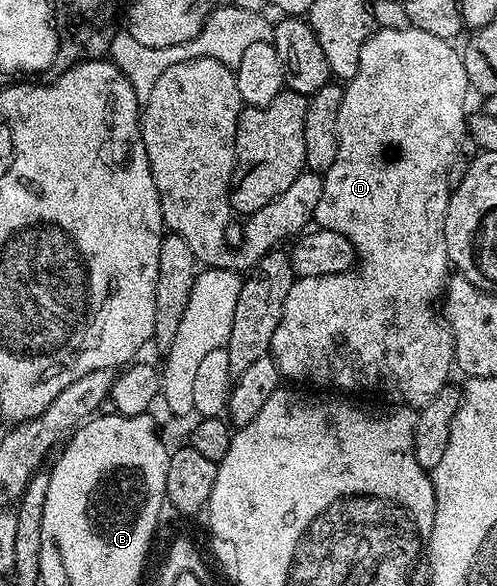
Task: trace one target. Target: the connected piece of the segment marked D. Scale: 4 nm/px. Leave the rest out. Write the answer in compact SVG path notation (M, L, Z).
M402 25L402 26L403 26L403 27L383 27L383 28L381 28L381 29L380 29L380 31L379 31L379 28L378 28L378 29L375 29L375 30L372 30L372 33L371 33L371 36L369 36L369 38L367 38L367 40L366 40L366 41L365 41L365 45L364 45L364 46L363 46L363 48L362 48L362 49L361 49L361 61L360 61L360 62L359 62L359 64L358 64L358 65L357 65L357 73L356 73L356 74L355 74L355 76L354 76L354 77L352 77L352 79L351 79L351 80L349 80L349 82L348 82L348 83L347 83L347 84L346 84L346 86L344 86L344 88L343 88L343 100L342 100L342 101L341 101L341 113L337 113L337 137L338 137L338 138L339 138L339 148L338 148L338 149L337 149L337 161L333 161L333 165L332 165L332 166L331 166L331 167L330 167L330 169L329 169L329 170L328 170L328 171L326 171L326 172L325 172L325 174L324 174L324 175L323 175L323 192L322 192L322 193L321 193L321 201L317 201L317 209L316 209L316 210L315 210L315 217L314 217L314 222L315 222L315 223L316 223L316 224L318 224L318 226L319 226L319 227L320 227L320 228L322 228L322 230L325 230L325 231L336 231L336 232L337 232L337 233L341 233L341 234L342 234L342 235L344 235L344 237L345 237L345 238L346 238L346 239L347 239L347 240L348 240L348 241L350 241L350 243L352 243L352 244L353 244L353 245L354 245L354 247L355 247L355 254L356 254L356 256L357 256L357 262L356 262L356 264L355 264L355 266L354 266L354 267L352 267L352 268L351 268L351 270L350 270L350 271L342 271L342 272L341 272L341 273L337 273L337 274L336 274L336 275L322 275L322 276L321 276L321 277L305 277L305 278L304 278L304 279L301 279L301 278L296 278L296 280L295 280L295 283L294 283L294 285L293 285L293 286L292 286L292 287L288 287L288 288L286 288L286 291L285 291L285 294L287 294L287 296L285 296L285 297L284 297L284 299L283 299L283 300L281 300L281 306L282 306L282 309L283 309L283 316L282 316L282 317L281 317L281 321L280 321L280 322L279 322L279 324L278 324L278 325L277 325L277 333L273 333L273 341L272 341L272 342L271 342L271 350L270 350L270 352L269 352L269 354L270 354L270 356L271 356L271 358L272 358L272 359L274 359L274 361L275 361L275 364L276 364L276 365L278 365L278 366L279 366L279 373L280 373L280 376L282 376L282 378L283 378L283 379L284 379L284 380L287 380L287 379L292 379L292 381L291 381L291 380L287 380L287 381L290 381L290 382L291 382L291 383L292 383L292 384L295 384L295 385L303 385L303 384L299 384L299 383L312 383L312 385L313 385L313 386L315 386L315 387L336 387L336 389L337 389L337 390L339 390L339 391L336 391L336 392L339 392L339 393L347 393L347 392L343 392L343 391L384 391L384 393L385 393L385 394L387 394L387 395L400 395L400 397L401 397L401 398L403 398L403 399L400 399L400 400L402 400L402 402L403 402L403 403L404 403L404 404L407 404L407 405L410 405L410 406L412 406L412 407L414 407L414 408L416 408L416 409L419 409L419 408L422 408L422 407L423 407L423 406L424 406L424 405L426 405L426 403L428 403L428 402L429 402L429 401L433 401L433 397L437 397L437 393L438 393L438 392L439 392L439 391L440 391L440 390L441 390L441 388L443 388L443 387L445 387L445 386L448 386L448 383L449 383L449 380L450 380L450 379L447 379L447 378L449 378L449 377L450 377L450 375L451 375L451 367L452 367L452 371L453 371L453 364L454 364L454 363L455 363L455 342L454 342L454 341L452 341L452 340L451 340L451 328L450 328L450 327L448 327L448 326L447 326L447 324L446 324L446 322L444 322L444 320L443 320L443 319L442 319L442 318L441 318L441 315L440 315L440 312L439 312L439 311L438 311L438 310L437 310L437 304L438 304L438 303L439 303L439 302L440 302L440 299L441 299L441 296L442 296L442 295L443 295L443 294L444 294L444 291L445 291L445 288L446 288L446 286L447 286L447 281L448 281L448 278L449 278L449 260L448 260L448 258L447 258L447 246L446 246L446 245L445 245L445 213L446 213L446 212L447 212L447 200L448 200L448 198L449 198L449 188L448 188L448 186L447 186L447 166L448 166L448 165L449 165L449 161L450 161L450 160L451 160L451 158L452 158L452 157L453 157L453 153L454 153L454 152L455 152L455 149L456 149L456 147L458 147L458 146L459 146L459 140L460 140L460 139L462 139L462 138L464 138L464 135L465 135L465 132L466 132L466 131L467 131L467 120L466 120L466 119L467 119L467 117L468 117L468 115L469 115L469 111L468 111L468 109L467 109L467 110L466 110L466 107L467 107L467 95L468 95L468 96L469 96L469 84L468 84L468 81L467 81L467 74L466 74L466 73L465 73L465 65L464 65L464 64L463 64L463 56L462 56L462 54L460 54L460 52L459 52L459 51L458 51L458 50L456 50L456 48L455 48L455 51L454 51L454 49L453 49L453 48L451 48L451 47L454 47L454 46L452 46L452 44L451 44L451 43L450 43L450 42L448 42L448 40L445 40L445 39L442 39L442 38L441 38L441 37L433 37L433 33L421 33L421 29L417 29L417 28L416 28L416 27L412 27L412 26L410 26L410 25Z

